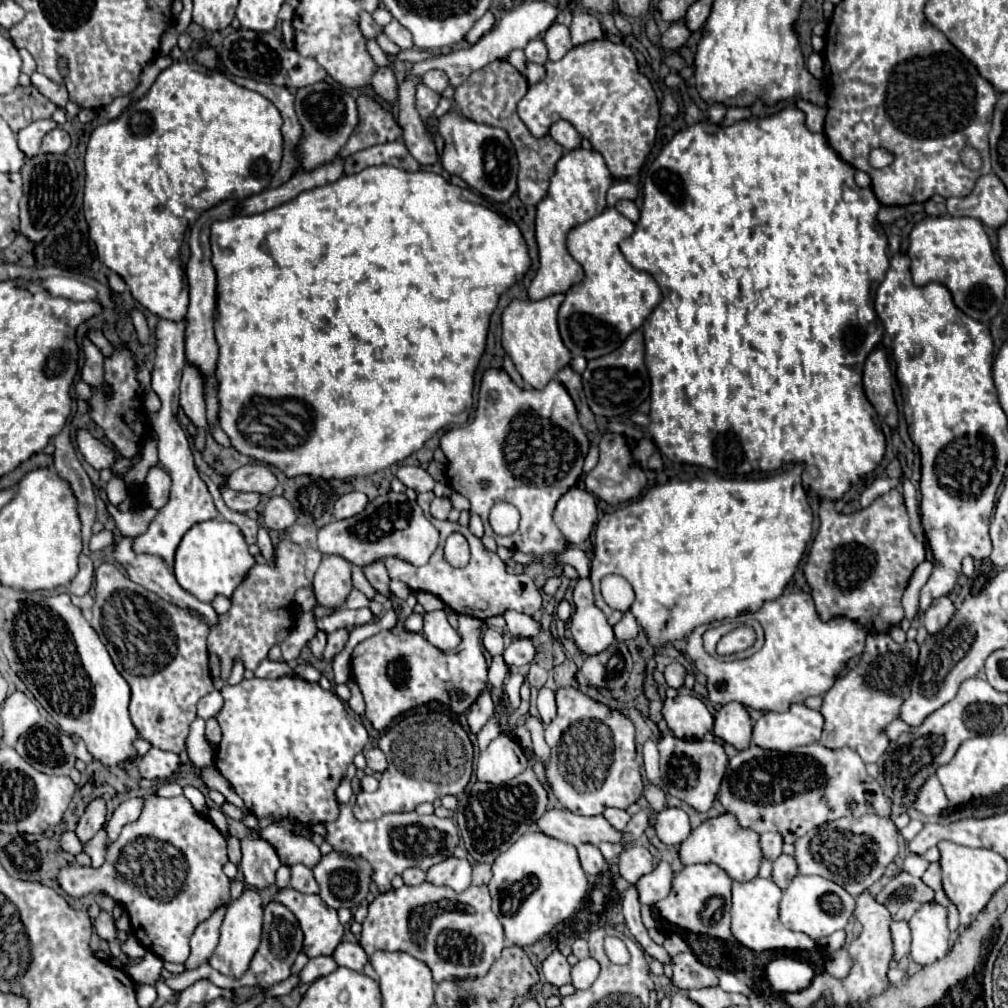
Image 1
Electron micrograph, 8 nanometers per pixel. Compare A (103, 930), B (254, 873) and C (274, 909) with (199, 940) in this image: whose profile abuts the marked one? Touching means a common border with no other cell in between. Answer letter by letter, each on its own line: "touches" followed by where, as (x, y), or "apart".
A: apart
B: apart
C: touches (196, 967)

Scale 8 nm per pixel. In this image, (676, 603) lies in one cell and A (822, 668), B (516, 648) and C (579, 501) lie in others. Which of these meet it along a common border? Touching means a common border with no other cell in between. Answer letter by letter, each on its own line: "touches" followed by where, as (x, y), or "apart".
A: touches (768, 600)
B: apart
C: touches (597, 521)

